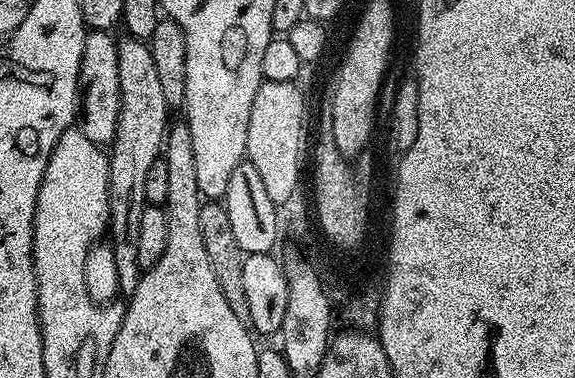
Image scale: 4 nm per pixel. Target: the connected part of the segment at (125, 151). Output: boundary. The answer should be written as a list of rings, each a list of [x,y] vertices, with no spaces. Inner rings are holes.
[[[123,35],[123,40],[117,41],[118,61],[117,69],[120,70],[120,118],[116,126],[112,151],[109,153],[110,161],[110,223],[108,225],[108,243],[115,254],[116,274],[120,292],[123,297],[129,298],[136,290],[138,279],[141,278],[144,269],[140,266],[140,218],[148,207],[144,186],[148,179],[148,170],[156,163],[164,152],[166,133],[168,131],[168,119],[166,120],[166,95],[160,86],[160,78],[156,74],[156,62],[152,62],[152,54],[147,41],[137,40],[134,36]]]

